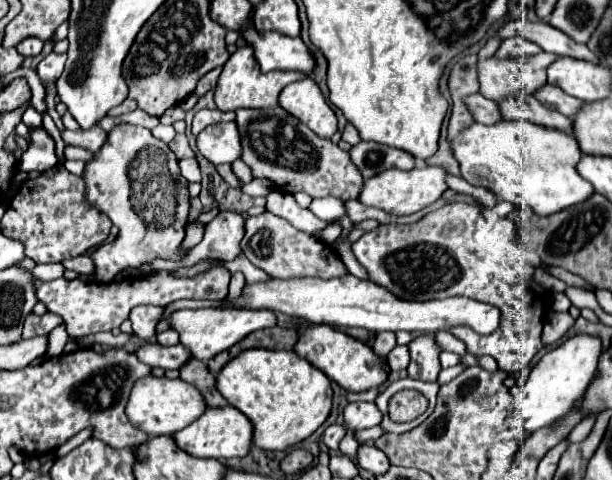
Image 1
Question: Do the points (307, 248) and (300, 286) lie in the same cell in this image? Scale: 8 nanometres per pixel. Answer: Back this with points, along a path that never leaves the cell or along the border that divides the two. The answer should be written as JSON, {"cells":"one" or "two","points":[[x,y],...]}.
{"cells":"two","points":[[272,278],[285,280],[300,276],[317,276],[323,279],[328,279],[335,277],[344,277],[345,275],[350,274]]}

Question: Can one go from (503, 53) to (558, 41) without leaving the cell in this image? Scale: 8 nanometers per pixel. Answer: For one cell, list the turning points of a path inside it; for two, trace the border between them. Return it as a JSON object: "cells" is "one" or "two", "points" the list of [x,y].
{"cells":"two","points":[[502,40],[511,37],[521,36],[539,45],[539,47],[541,47],[542,50]]}

